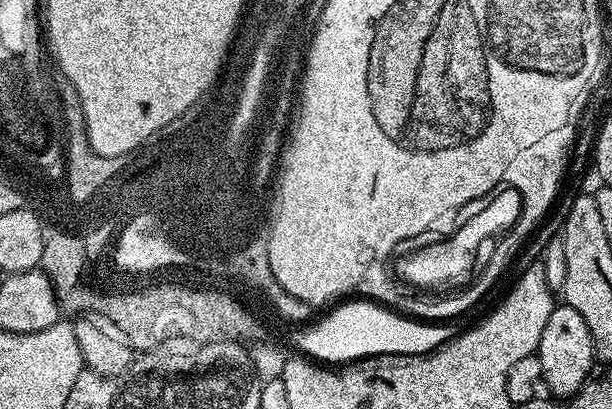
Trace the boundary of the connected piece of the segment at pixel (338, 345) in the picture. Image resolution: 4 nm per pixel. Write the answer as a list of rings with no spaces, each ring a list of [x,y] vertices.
[[[355,298],[347,300],[347,303],[332,307],[329,314],[321,320],[312,321],[298,327],[295,334],[295,346],[300,355],[325,363],[325,364],[346,364],[359,358],[367,358],[379,354],[399,354],[399,355],[417,355],[428,354],[435,349],[439,349],[449,339],[453,339],[461,332],[454,321],[430,322],[405,315],[394,309],[385,307],[373,300]]]

